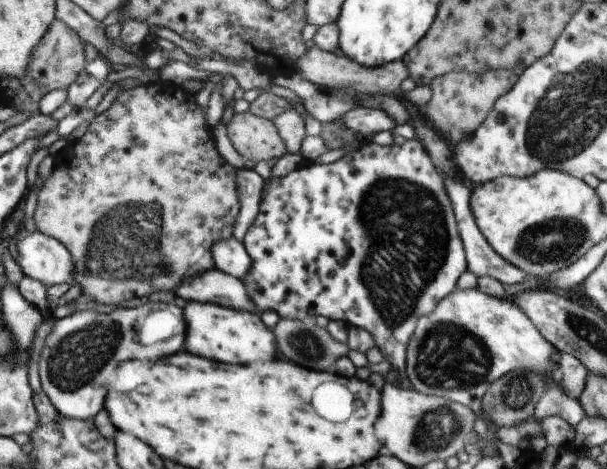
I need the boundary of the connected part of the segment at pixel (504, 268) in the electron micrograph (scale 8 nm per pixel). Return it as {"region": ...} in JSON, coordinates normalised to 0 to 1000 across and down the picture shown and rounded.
{"region":[[[727,373],[727,377],[728,390],[731,390],[731,407],[735,407],[735,416],[738,416],[741,433],[745,433],[745,450],[748,450],[748,467],[751,484],[755,484],[758,518],[764,522],[768,574],[784,593],[804,588],[815,595],[820,603],[827,603],[827,608],[850,608],[850,603],[857,603],[867,584],[858,574],[840,565],[837,557],[830,557],[824,544],[817,544],[806,525],[806,518],[797,510],[797,503],[787,493],[773,443],[773,420],[776,412],[771,399],[764,399],[758,382],[748,386],[748,382],[735,377],[735,373]]]}

